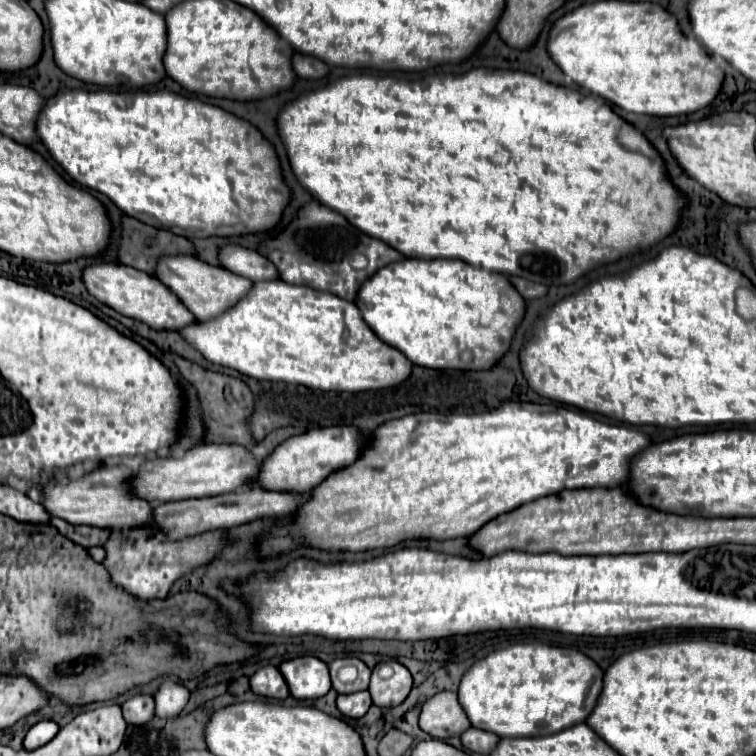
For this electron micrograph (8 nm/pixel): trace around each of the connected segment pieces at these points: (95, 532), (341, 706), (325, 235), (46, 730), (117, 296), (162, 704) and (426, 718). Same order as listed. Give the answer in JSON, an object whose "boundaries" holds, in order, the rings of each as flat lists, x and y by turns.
{"boundaries":[[[52,517,49,522,50,525,54,526,59,532,85,548,93,546,103,546,106,540,109,538,110,529,108,528,96,528,87,525,71,525,66,521]],[[366,690,338,696,338,710,348,718,362,718,370,706,372,706,372,698]],[[304,204,274,238,260,242,262,256,266,256,278,270,280,280,288,284,304,284,314,290,336,294,344,300,354,300,362,280,370,278,378,268,402,260,404,256,386,242,370,238,354,228,342,214,318,204]],[[38,722,38,724,34,724,28,730,26,738,24,738,24,748,34,750,34,748,40,748,40,746,48,744,58,734,58,730,60,730,60,726,56,722]],[[96,262,82,270,82,282,86,290,102,304,114,308,124,316,146,322,156,330,178,330,178,326,186,326,186,322,194,322,194,316,178,302,178,298,174,298,170,290,160,286,160,282,154,282,154,278,150,278,150,274,142,270,116,262]],[[164,680,156,694,154,694,154,702,156,702,156,716,160,718,172,718,178,716,182,712,182,708,188,702,188,688,184,684,172,682,172,680]],[[438,692,422,704,420,728,432,738,446,740,450,736,460,736,466,728,470,728,470,720,458,704,454,692]]]}

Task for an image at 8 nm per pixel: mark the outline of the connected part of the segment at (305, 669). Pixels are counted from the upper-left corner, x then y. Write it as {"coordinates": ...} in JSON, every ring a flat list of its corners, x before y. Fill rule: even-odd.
{"coordinates":[[298,656,280,664,290,694,298,700,322,698,330,690,328,666,314,656]]}

